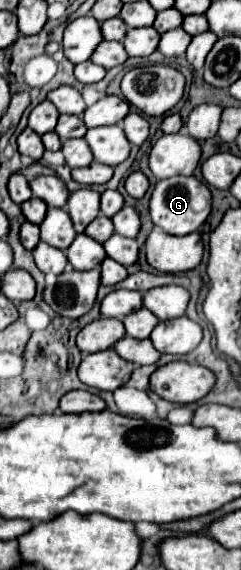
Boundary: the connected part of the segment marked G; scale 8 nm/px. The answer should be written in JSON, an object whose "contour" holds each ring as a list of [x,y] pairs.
{"contour":[[[171,176],[159,180],[149,198],[149,214],[153,220],[152,232],[167,232],[173,236],[187,236],[195,232],[211,212],[209,188],[193,176]]]}

